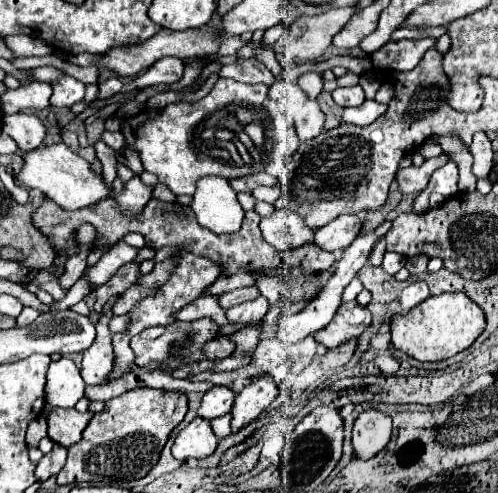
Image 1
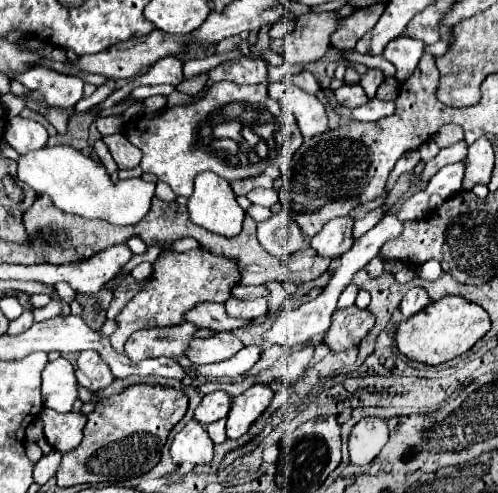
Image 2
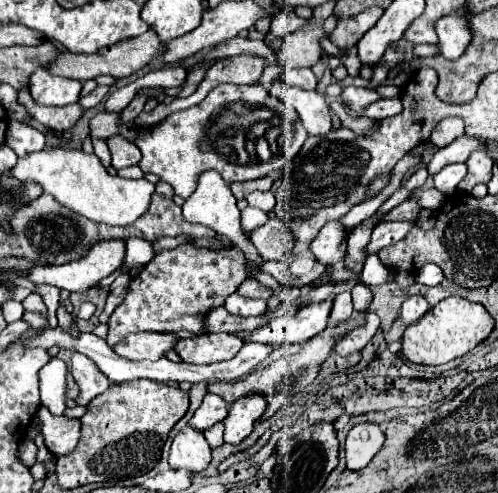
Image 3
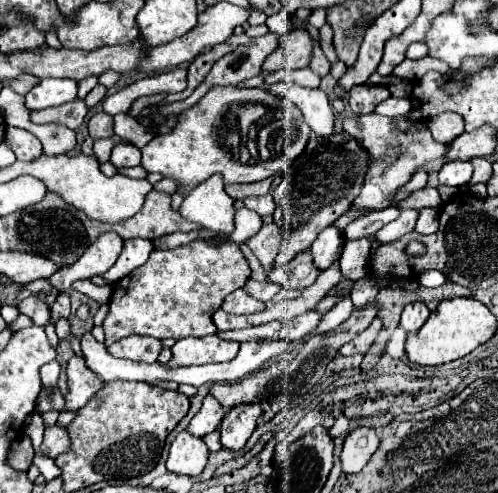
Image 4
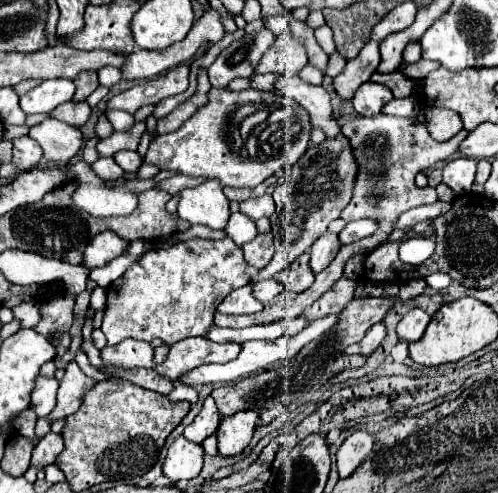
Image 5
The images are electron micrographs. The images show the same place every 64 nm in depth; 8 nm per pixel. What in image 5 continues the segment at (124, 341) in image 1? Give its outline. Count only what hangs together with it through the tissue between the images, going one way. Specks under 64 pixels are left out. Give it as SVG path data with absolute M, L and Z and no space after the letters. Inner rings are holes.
M194 238L172 244L170 248L150 248L124 272L124 276L108 286L102 322L107 346L116 345L124 338L148 342L158 338L172 346L182 338L202 336L214 324L212 318L218 304L232 290L248 282L250 276L242 250L230 238Z

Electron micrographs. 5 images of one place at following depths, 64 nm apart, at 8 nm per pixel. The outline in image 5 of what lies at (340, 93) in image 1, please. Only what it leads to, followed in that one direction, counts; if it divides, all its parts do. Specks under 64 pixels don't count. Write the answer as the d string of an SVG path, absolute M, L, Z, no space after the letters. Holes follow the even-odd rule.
M366 82L356 90L352 104L360 116L376 116L382 112L384 104L388 104L392 98L394 96L388 86Z

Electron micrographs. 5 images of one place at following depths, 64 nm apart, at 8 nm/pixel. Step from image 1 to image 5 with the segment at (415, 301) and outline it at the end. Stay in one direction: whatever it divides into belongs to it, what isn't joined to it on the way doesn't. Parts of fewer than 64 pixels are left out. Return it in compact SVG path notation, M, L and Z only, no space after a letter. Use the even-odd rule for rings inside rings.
M412 310L398 322L398 338L404 342L416 342L422 338L426 326L430 322L430 316L424 310Z

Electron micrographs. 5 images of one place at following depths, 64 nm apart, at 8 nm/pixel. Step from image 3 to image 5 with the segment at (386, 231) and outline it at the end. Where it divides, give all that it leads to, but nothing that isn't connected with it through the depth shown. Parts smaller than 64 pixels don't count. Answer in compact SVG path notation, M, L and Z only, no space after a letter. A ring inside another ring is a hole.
M436 200L434 204L426 204L426 206L418 206L418 208L412 208L408 212L404 212L396 226L398 228L406 228L406 226L414 226L418 222L424 222L424 220L432 220L436 216L442 216L444 212L448 212L448 208L452 208L452 202L442 202L442 200Z

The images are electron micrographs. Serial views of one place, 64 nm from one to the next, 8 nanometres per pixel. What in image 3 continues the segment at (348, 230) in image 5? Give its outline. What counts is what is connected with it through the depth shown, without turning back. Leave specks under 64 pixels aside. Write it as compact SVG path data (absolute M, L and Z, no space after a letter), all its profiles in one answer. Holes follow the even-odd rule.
M410 198L410 200L406 200L406 202L402 202L400 206L396 206L396 208L392 208L390 212L386 212L384 216L382 216L382 220L400 220L400 218L408 218L408 220L416 220L418 218L418 212L420 212L420 208L418 208L418 204Z

